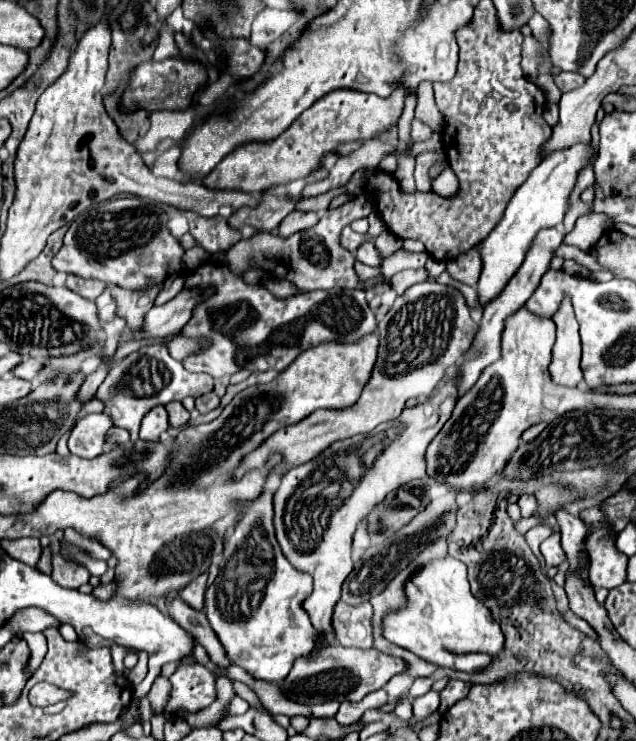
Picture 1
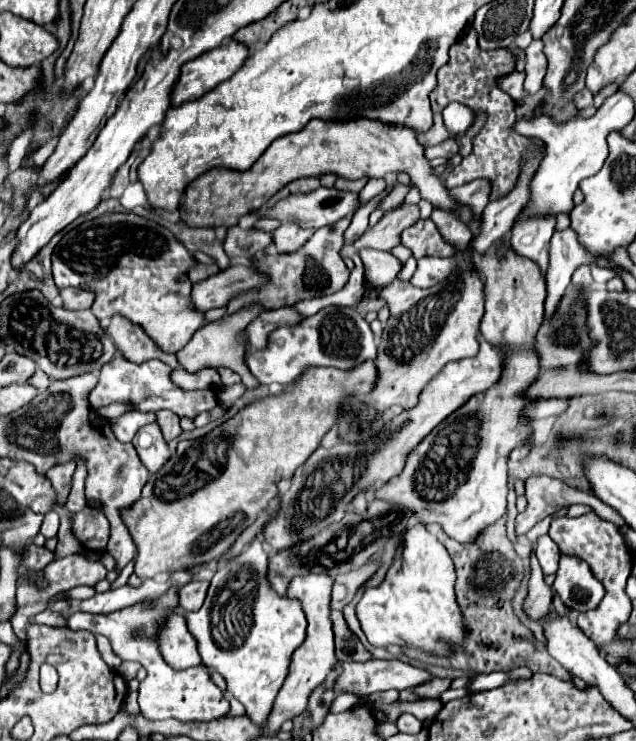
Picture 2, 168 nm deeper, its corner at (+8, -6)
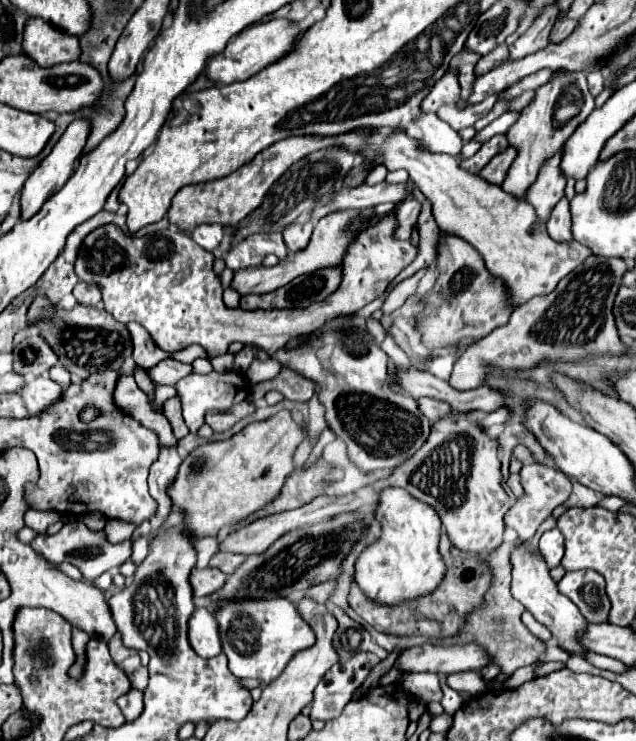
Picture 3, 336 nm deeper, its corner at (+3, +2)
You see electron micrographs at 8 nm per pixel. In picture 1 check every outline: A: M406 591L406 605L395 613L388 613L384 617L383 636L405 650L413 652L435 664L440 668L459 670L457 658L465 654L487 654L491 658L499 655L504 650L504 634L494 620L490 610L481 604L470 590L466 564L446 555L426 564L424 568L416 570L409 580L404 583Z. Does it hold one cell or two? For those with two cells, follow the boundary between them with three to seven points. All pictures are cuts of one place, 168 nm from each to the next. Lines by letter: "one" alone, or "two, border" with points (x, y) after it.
A: one

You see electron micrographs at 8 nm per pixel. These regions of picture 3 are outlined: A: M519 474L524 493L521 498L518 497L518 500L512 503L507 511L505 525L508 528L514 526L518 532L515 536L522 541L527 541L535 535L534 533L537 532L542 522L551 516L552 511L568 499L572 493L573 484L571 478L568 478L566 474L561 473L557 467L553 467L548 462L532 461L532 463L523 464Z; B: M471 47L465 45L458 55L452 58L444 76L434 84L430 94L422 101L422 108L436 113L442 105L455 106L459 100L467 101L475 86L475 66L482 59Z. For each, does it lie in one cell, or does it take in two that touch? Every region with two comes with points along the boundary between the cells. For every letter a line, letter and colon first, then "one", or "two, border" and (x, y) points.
A: one
B: two, border (446, 72), (453, 72), (456, 75), (458, 85), (457, 96), (459, 99)

